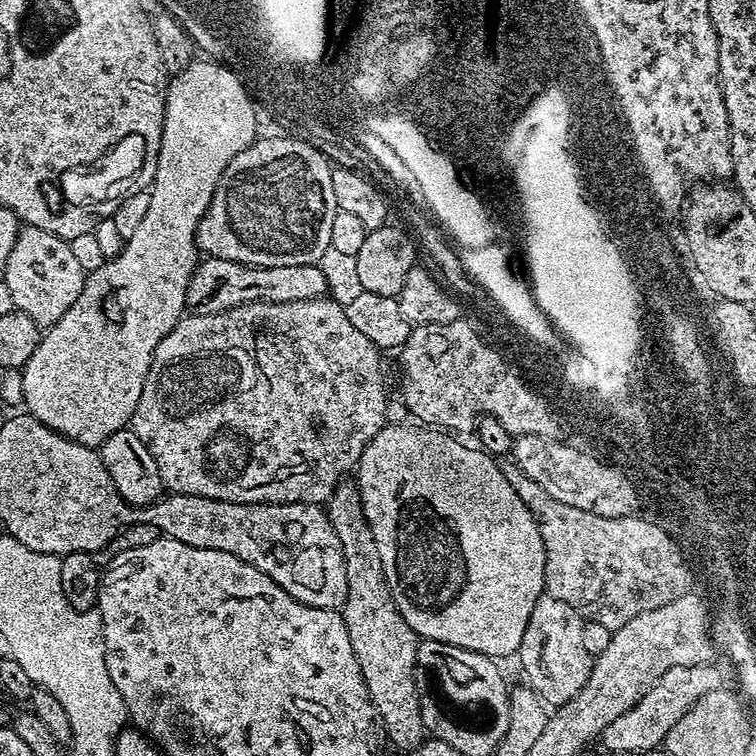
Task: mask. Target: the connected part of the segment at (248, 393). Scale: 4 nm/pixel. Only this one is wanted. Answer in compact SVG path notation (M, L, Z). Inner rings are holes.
M331 298L282 302L281 304L267 304L264 300L256 300L253 304L243 304L237 308L219 312L218 314L206 314L205 316L185 314L172 327L170 334L166 334L166 338L162 338L162 342L158 342L158 346L154 350L152 361L150 362L150 370L146 374L146 382L142 386L142 398L138 398L138 406L134 410L130 421L130 430L135 436L142 438L142 442L150 450L150 454L160 471L160 477L162 478L164 487L169 493L179 494L181 496L205 496L207 500L225 500L226 502L234 502L235 504L323 505L332 497L333 490L347 477L344 475L351 468L353 471L359 465L360 455L364 453L364 448L386 427L384 415L388 412L388 396L384 393L384 372L380 369L380 356L382 356L381 349L374 347L370 342L370 338L365 338L363 334L358 334L354 330L354 326L350 326L350 322L344 317L344 305Z

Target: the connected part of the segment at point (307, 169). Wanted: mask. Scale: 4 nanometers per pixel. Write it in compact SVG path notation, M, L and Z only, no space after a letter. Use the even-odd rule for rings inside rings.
M268 136L263 140L263 138L257 138L252 141L251 144L248 145L246 150L242 150L238 155L233 158L230 162L230 166L226 166L226 170L224 171L223 176L220 177L220 185L214 190L214 194L212 195L212 201L210 202L210 206L206 211L204 211L203 218L198 222L198 226L196 227L196 246L197 249L205 257L213 256L214 258L226 258L230 262L238 262L239 264L248 264L251 268L273 268L274 266L302 266L303 264L315 264L319 265L320 259L326 253L326 250L330 248L330 222L334 222L334 214L338 211L336 207L336 202L334 198L334 191L331 186L331 172L333 170L333 165L330 163L327 156L324 155L323 151L317 145L308 143L303 138L297 138L295 140L292 136Z

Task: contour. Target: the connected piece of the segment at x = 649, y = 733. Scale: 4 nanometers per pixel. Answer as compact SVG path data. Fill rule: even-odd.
M719 663L695 664L694 666L674 666L674 670L666 670L654 686L639 700L622 718L614 718L610 726L598 738L599 743L604 743L608 752L648 752L651 748L659 749L664 743L664 735L702 698L702 694L710 694L710 690L725 687L724 672L719 668Z

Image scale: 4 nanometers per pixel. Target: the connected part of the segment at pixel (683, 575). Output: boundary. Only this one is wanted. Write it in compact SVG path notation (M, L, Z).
M560 502L554 508L528 509L538 526L538 530L542 534L542 546L546 550L546 570L544 571L545 593L554 598L558 598L562 602L566 602L566 606L574 606L574 610L579 616L584 617L585 620L602 622L602 626L615 630L626 626L626 622L630 622L630 618L638 618L638 614L642 614L646 610L654 610L658 606L666 606L670 602L677 600L679 596L685 595L691 589L688 587L692 584L692 572L688 569L688 564L684 561L683 554L680 553L682 551L681 545L673 539L673 535L669 532L669 529L661 526L655 519L643 520L645 517L640 514L608 518L602 514L594 514L590 510L582 510Z

